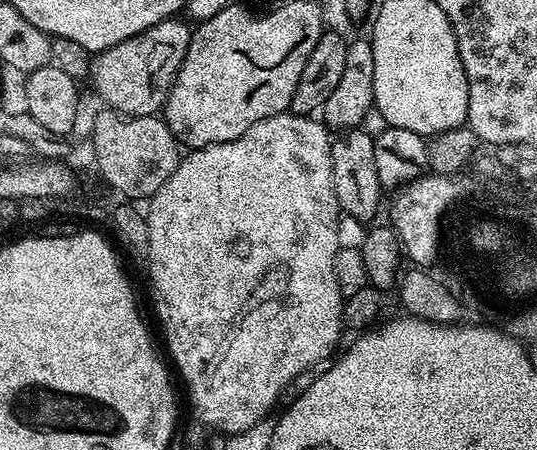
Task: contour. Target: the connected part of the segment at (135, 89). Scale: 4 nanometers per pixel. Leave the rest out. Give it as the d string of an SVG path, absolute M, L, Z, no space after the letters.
M182 18L163 19L157 25L98 52L90 60L89 83L95 86L103 102L100 104L118 111L120 115L154 115L162 112L189 49L192 30L192 24Z

